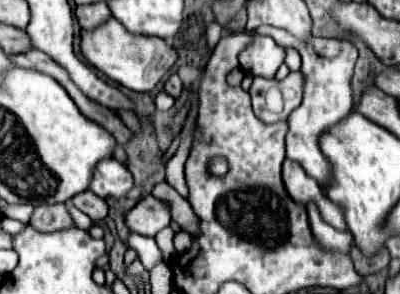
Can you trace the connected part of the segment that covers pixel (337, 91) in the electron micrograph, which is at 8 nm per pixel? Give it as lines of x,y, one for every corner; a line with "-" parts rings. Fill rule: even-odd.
263,25
257,29
261,35
271,35
281,47
293,47
301,55
301,71
305,77
303,85
303,103
289,115
289,131
285,137
287,145
287,157
291,161
297,161
307,175
323,183
331,177
331,165
319,151
319,135
325,133
329,127
337,125
341,119
345,119
353,111
353,91
351,91
351,77
353,67
357,61
357,49
351,41
339,41
339,39
323,39
323,37
311,37
311,43
299,43
291,33
283,29
275,29
269,25

